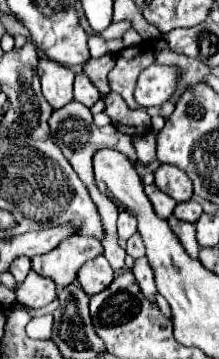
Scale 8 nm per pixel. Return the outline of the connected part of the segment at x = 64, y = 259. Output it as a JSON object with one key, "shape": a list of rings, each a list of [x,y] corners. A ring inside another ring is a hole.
{"shape":[[[72,234],[70,238],[66,238],[66,242],[62,242],[62,246],[56,246],[52,252],[34,256],[32,270],[44,278],[54,280],[58,288],[66,288],[76,280],[80,266],[100,256],[102,252],[104,248],[96,238]]]}

